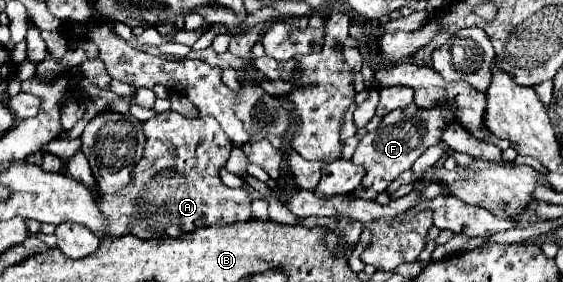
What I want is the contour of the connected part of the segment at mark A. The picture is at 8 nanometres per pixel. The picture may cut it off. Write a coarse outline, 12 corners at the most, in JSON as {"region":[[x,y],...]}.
{"region":[[162,112],[126,188],[102,196],[112,236],[182,236],[250,220],[220,180],[214,118]]}

